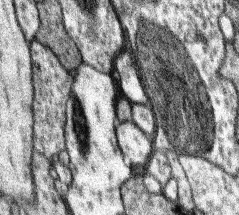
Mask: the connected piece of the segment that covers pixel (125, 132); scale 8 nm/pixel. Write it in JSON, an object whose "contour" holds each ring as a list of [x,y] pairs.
{"contour":[[[131,119],[121,122],[116,129],[119,133],[120,148],[129,157],[133,165],[146,165],[151,159],[151,136],[144,133]]]}

